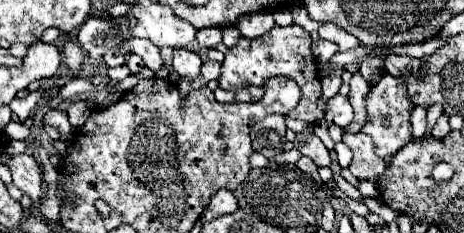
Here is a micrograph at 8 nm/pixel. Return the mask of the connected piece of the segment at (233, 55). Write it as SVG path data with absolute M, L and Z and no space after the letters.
M300 25L272 27L266 35L256 39L240 37L238 43L226 53L222 61L222 75L218 79L218 85L226 91L238 91L246 85L262 85L270 77L286 75L294 79L301 89L300 102L298 107L290 113L290 117L306 121L306 123L316 123L318 119L324 117L324 113L316 107L316 101L322 95L322 91L320 91L320 79L316 77L318 63L310 51L310 43L312 43L310 35Z

